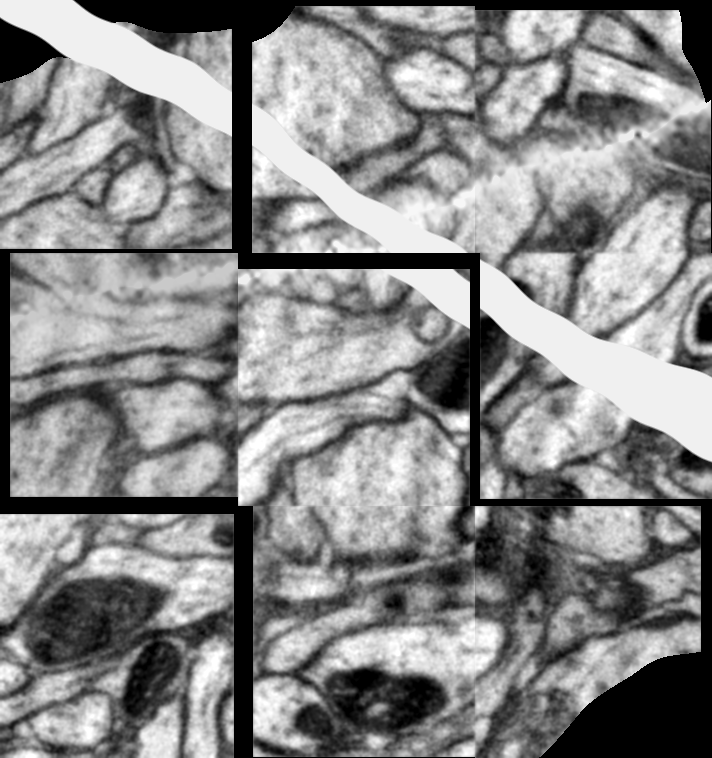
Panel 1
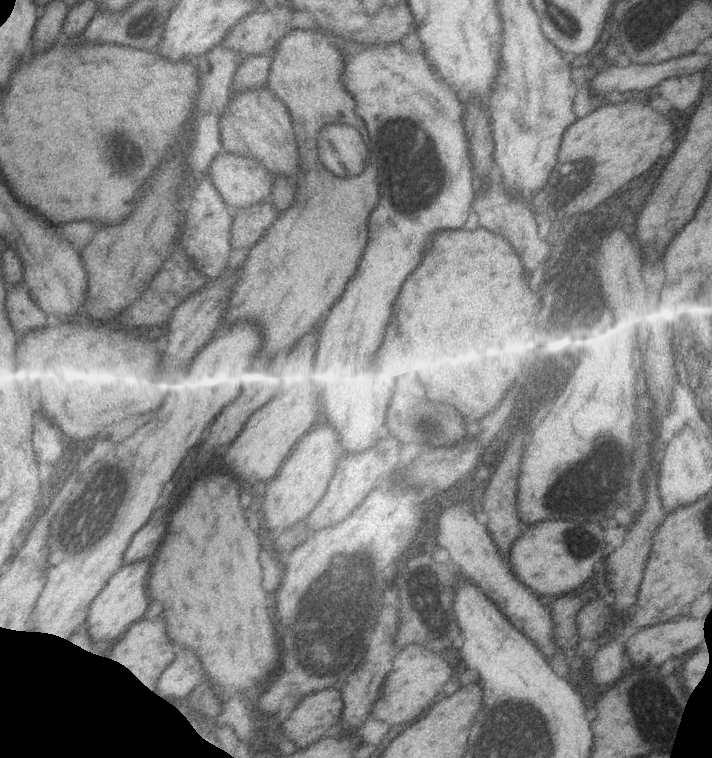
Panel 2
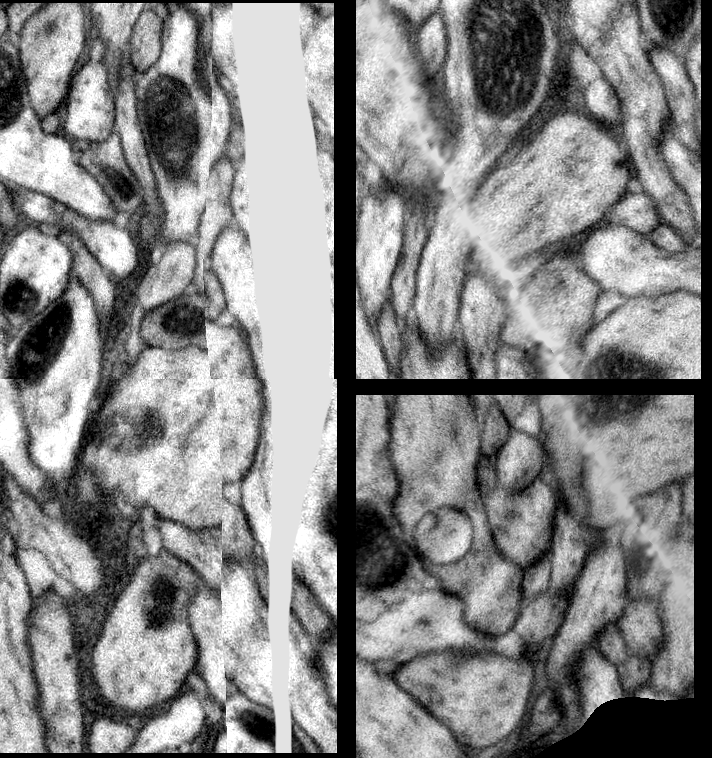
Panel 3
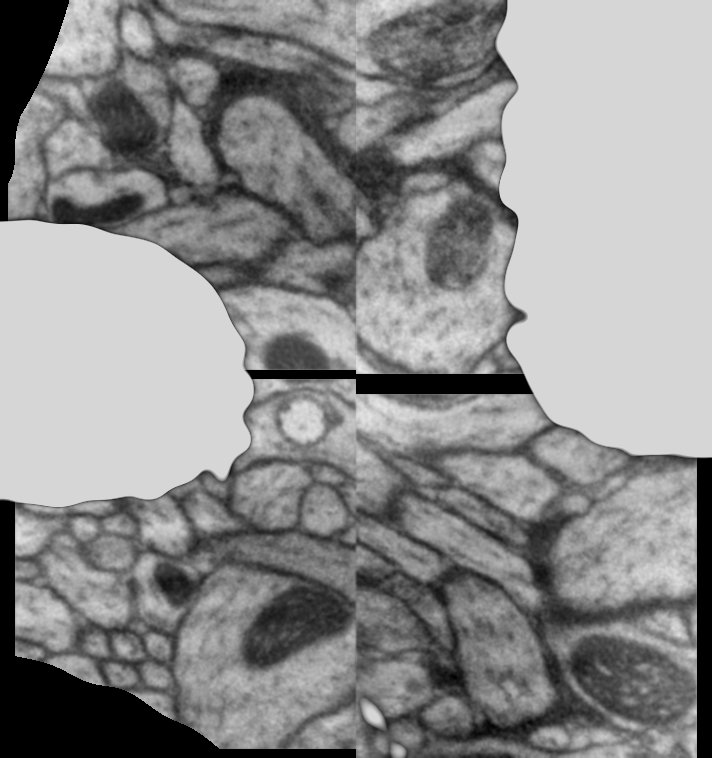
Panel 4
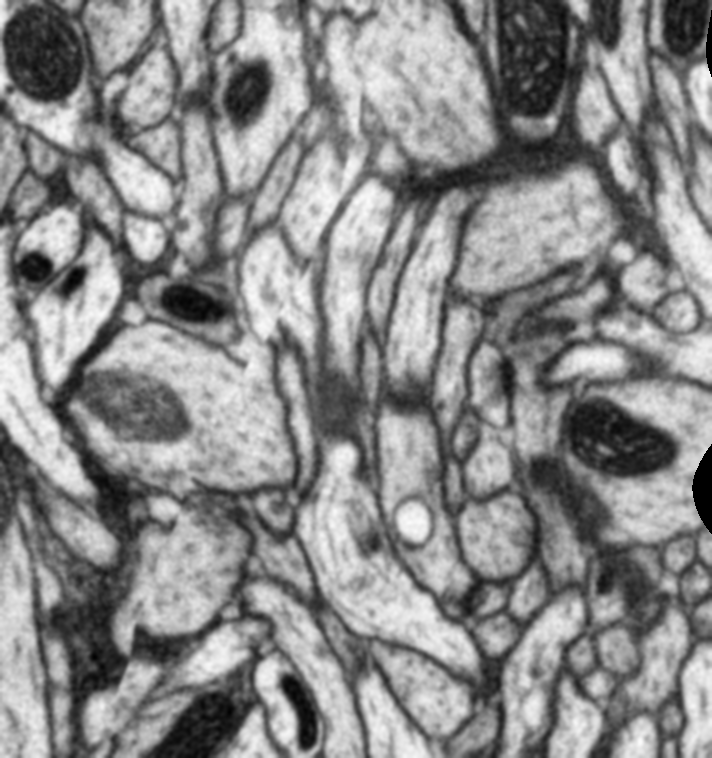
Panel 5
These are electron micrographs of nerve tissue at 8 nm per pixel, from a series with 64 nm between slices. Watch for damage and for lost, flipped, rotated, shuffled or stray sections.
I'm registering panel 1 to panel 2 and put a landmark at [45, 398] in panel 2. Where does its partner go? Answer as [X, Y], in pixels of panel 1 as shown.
[14, 227]

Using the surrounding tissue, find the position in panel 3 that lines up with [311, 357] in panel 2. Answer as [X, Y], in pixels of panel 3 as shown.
[379, 324]

